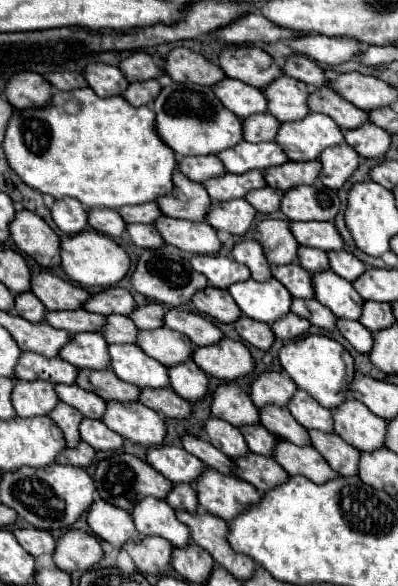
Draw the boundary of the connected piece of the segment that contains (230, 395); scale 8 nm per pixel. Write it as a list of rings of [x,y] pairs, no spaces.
[[[222,384],[212,396],[212,414],[232,426],[258,426],[260,410],[238,384]]]

